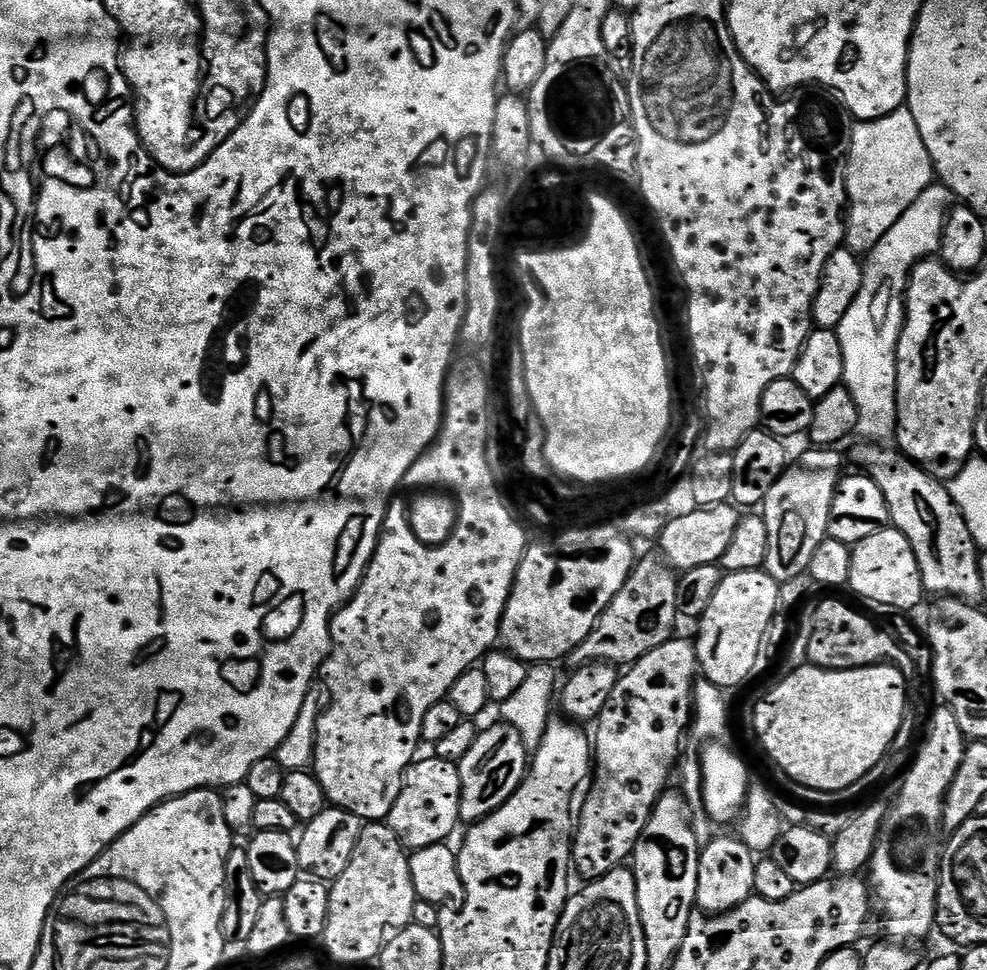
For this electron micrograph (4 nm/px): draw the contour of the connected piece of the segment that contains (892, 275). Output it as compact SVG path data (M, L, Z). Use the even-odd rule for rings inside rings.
M934 182L918 194L914 206L886 230L863 261L864 277L858 298L846 310L846 318L834 330L842 346L843 387L858 406L856 432L868 442L888 442L896 434L896 347L904 329L904 293L917 264L940 251L944 221L953 207L954 197L947 186Z

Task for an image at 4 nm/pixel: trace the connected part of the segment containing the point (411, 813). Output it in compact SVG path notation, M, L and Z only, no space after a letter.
M435 754L429 760L417 759L404 773L402 790L398 794L398 802L394 802L394 810L390 810L387 823L398 834L405 849L415 850L443 844L448 835L461 823L460 795L462 782L460 769L454 762L446 762Z

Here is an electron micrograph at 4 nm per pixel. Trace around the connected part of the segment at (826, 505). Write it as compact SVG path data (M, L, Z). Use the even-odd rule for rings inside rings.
M812 450L808 452L800 461L793 463L774 482L774 490L766 494L762 505L762 515L766 522L766 531L770 539L766 545L766 562L763 571L769 572L775 580L786 581L793 580L799 576L805 575L810 566L810 558L814 558L814 550L828 536L828 521L832 519L832 503L837 486L842 479L840 472L840 456L836 450Z

